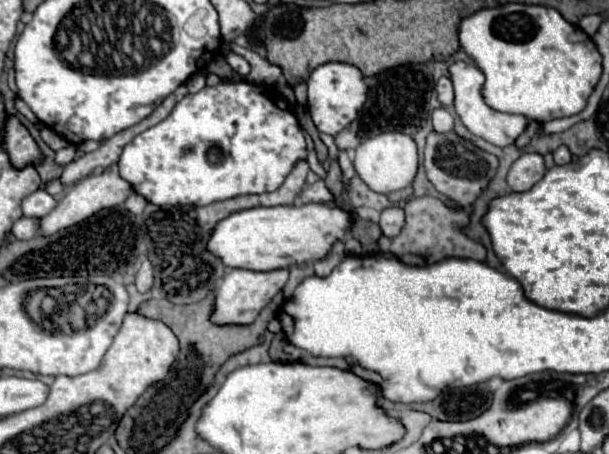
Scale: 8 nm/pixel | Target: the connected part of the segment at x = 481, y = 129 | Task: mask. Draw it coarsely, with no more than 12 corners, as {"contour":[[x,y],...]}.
{"contour":[[454,62],[454,106],[462,124],[494,146],[510,146],[528,118],[490,108],[484,74]]}

